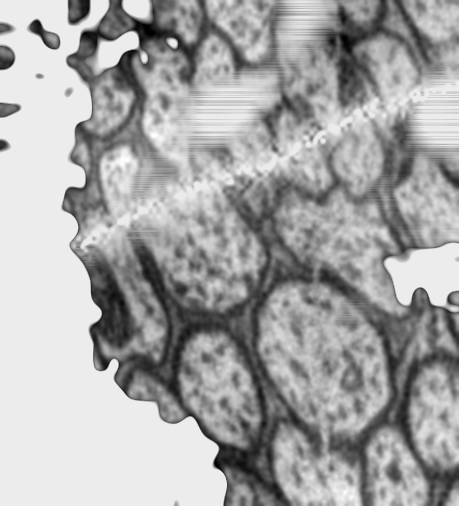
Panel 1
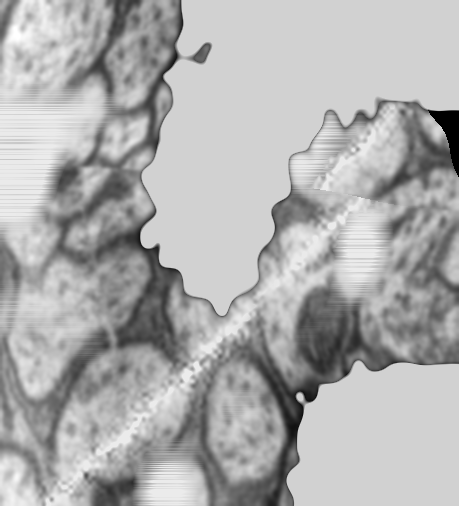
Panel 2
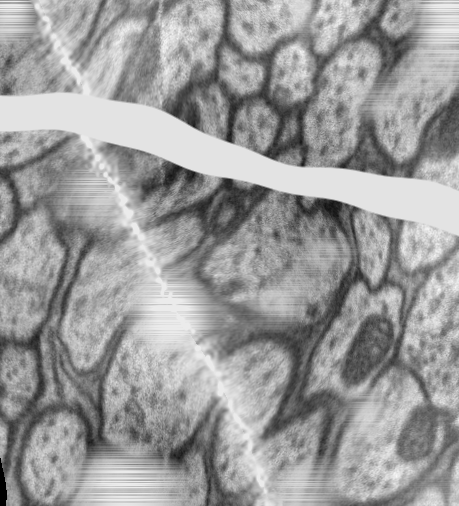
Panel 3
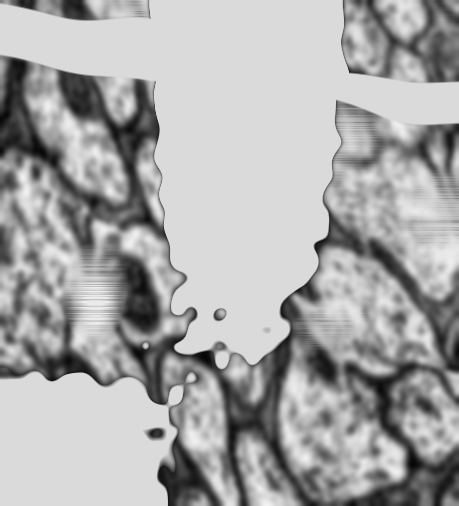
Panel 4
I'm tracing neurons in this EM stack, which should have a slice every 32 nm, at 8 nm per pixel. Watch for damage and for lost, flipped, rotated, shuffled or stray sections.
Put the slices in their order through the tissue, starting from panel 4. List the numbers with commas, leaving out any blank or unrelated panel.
4, 3, 1, 2

